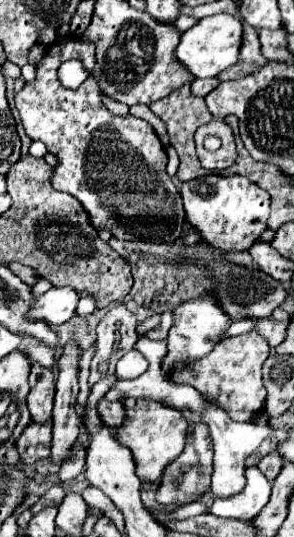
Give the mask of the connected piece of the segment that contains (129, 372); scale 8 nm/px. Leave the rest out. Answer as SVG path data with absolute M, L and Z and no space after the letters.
M131 349L129 353L125 353L119 359L115 375L117 375L117 379L135 379L143 371L147 371L147 367L149 367L149 361L137 349Z

